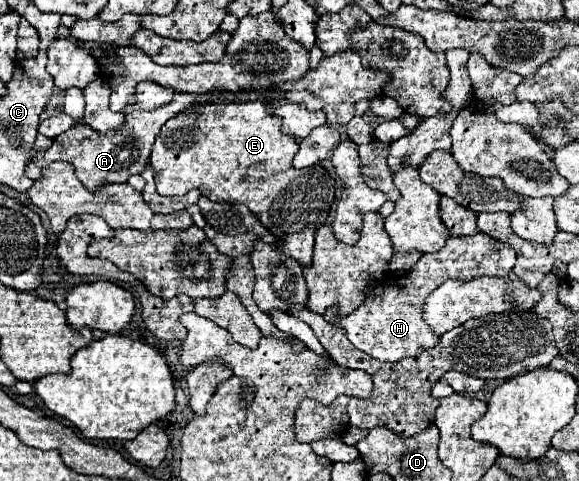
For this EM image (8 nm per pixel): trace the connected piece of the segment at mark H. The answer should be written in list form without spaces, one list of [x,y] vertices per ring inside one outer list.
[[[486,233],[456,239],[450,237],[440,251],[424,253],[410,273],[402,273],[390,283],[378,285],[352,315],[340,319],[336,307],[330,307],[324,317],[330,323],[340,323],[340,327],[346,329],[352,345],[378,361],[400,361],[408,355],[414,357],[426,349],[436,347],[440,341],[440,337],[434,335],[434,331],[430,331],[430,327],[422,321],[422,305],[438,285],[442,285],[446,279],[470,281],[484,275],[506,277],[514,267],[514,259],[516,255],[512,247],[506,247],[506,243],[500,243]]]

